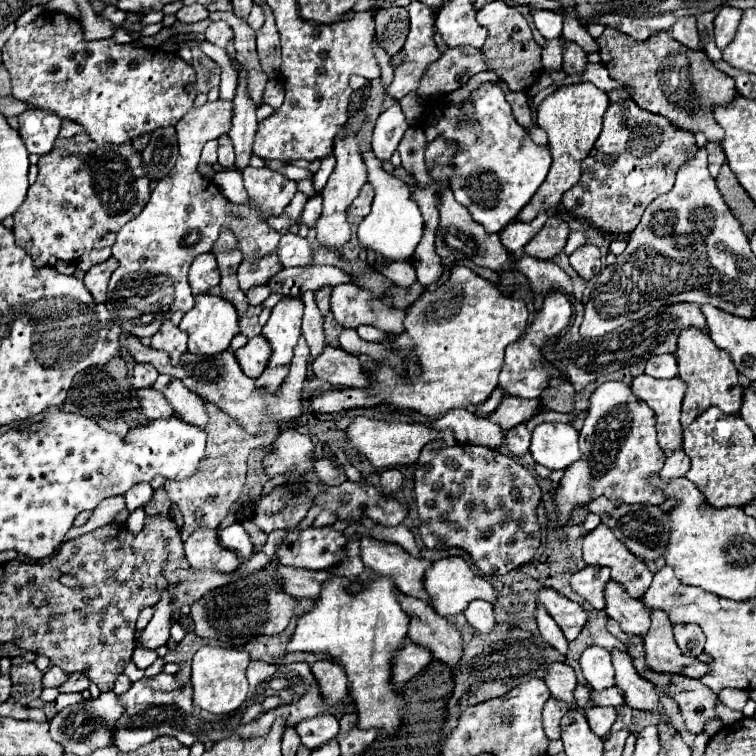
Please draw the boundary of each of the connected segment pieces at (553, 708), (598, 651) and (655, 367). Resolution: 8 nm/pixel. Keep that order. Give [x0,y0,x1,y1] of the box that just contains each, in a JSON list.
[[544,698,568,738],[580,646,614,690],[646,354,678,378]]

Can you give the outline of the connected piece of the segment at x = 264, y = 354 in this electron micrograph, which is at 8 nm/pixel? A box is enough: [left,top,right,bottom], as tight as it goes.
[236,334,272,378]

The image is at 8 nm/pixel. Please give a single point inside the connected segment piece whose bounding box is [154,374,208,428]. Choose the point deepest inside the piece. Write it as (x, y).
(187, 405)

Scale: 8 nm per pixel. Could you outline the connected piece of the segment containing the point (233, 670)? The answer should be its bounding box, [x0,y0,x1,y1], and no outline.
[192,646,250,714]

